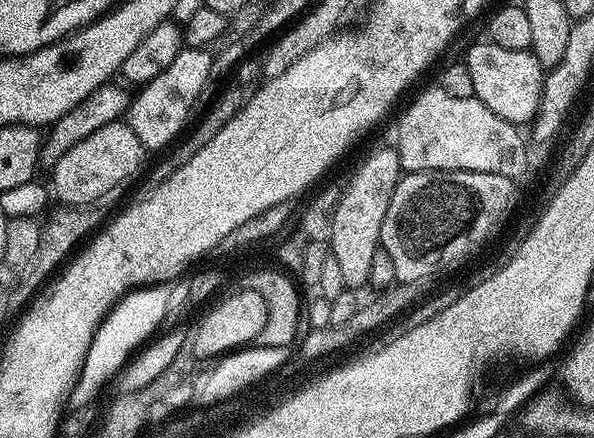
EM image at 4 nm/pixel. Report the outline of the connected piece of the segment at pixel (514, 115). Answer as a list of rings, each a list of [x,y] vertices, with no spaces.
[[[482,43],[473,45],[465,57],[467,69],[473,78],[475,99],[489,106],[493,114],[505,118],[511,124],[530,125],[539,115],[545,70],[530,50],[505,50],[505,46]]]

